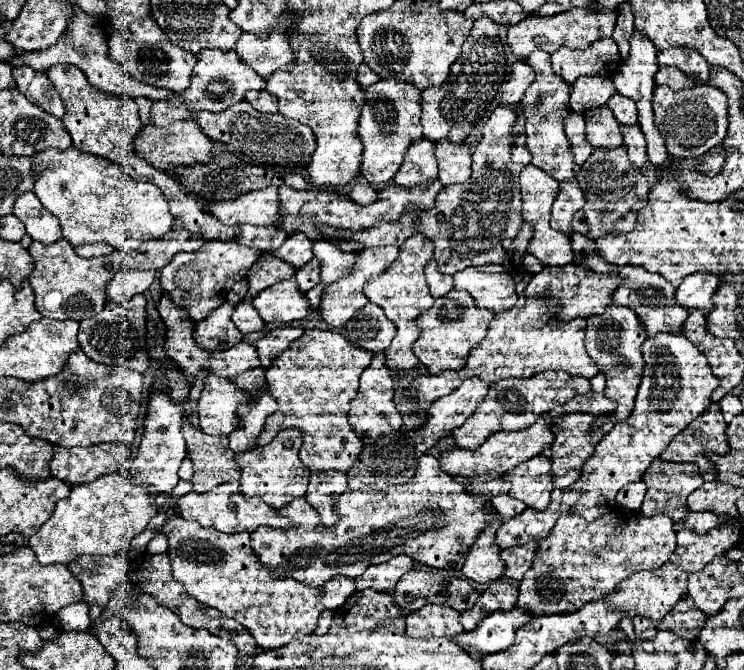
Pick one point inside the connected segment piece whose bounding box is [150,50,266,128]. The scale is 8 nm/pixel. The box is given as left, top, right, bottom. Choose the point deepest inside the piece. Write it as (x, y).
(220, 79)

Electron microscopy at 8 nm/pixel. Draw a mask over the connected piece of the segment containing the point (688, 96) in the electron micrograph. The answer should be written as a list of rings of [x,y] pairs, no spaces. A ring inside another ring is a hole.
[[[696,86],[686,92],[672,92],[670,88],[656,88],[652,98],[656,126],[666,140],[666,150],[676,158],[696,158],[706,154],[724,140],[728,130],[728,98],[714,86]]]

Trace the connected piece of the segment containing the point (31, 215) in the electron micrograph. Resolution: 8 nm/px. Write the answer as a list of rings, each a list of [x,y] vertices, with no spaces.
[[[24,192],[16,198],[12,214],[24,224],[26,234],[32,240],[38,240],[42,244],[54,244],[62,238],[60,222],[46,212],[46,208],[36,200],[34,192]]]

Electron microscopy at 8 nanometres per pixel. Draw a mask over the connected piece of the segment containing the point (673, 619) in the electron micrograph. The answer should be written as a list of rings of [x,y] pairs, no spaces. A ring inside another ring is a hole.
[[[684,598],[660,622],[642,620],[642,624],[640,624],[640,616],[636,616],[634,618],[634,632],[636,632],[636,638],[646,638],[648,640],[656,634],[656,630],[670,630],[670,632],[678,634],[680,638],[692,640],[692,638],[698,636],[704,622],[706,622],[704,612],[690,598]],[[640,626],[642,626],[642,630],[640,630]]]

